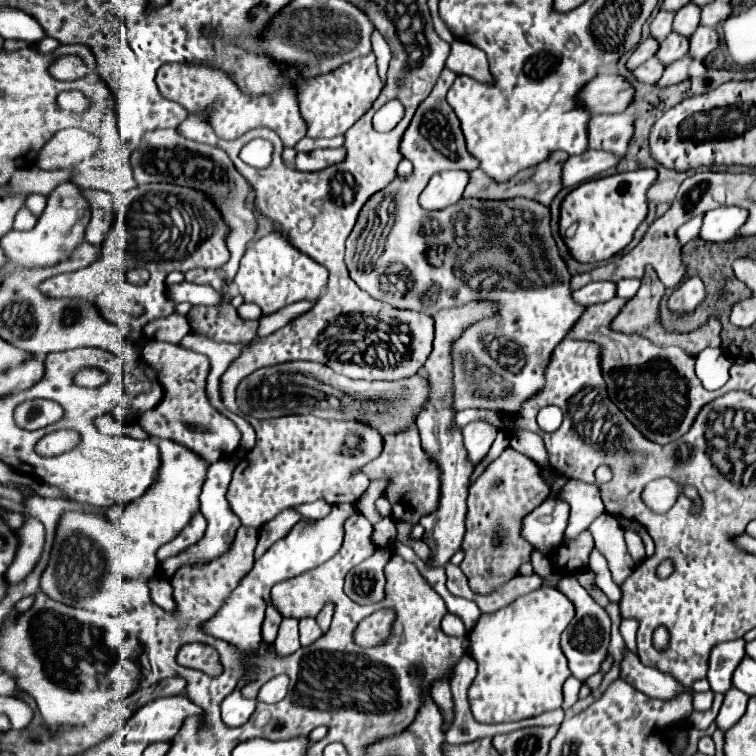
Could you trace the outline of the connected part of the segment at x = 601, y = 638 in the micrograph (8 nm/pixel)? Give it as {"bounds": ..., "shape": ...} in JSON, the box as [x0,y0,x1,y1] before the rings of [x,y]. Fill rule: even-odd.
{"bounds":[559,578,611,682],"shape":[[[563,578],[559,582],[559,590],[573,602],[575,606],[575,618],[567,626],[561,635],[561,649],[565,654],[571,674],[584,682],[588,677],[599,672],[601,662],[607,656],[607,646],[609,646],[609,628],[611,620],[607,612],[587,594],[587,590],[577,582],[577,578]]]}

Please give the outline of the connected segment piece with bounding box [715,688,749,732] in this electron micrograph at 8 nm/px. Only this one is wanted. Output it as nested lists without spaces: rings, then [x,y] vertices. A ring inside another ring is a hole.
[[[731,688],[725,694],[723,706],[715,718],[715,724],[721,732],[727,732],[731,726],[735,726],[741,720],[741,716],[745,714],[745,708],[747,708],[747,700],[749,700],[749,696],[739,692],[737,688]]]

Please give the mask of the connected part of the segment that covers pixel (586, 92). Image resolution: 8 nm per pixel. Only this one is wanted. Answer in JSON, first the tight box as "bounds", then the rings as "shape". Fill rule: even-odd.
{"bounds":[579,74,633,114],"shape":[[[599,74],[579,94],[579,100],[591,114],[625,112],[633,102],[633,86],[619,74]]]}

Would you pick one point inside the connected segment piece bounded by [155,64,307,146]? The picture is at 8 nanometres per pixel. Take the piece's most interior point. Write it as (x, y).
(200, 90)

